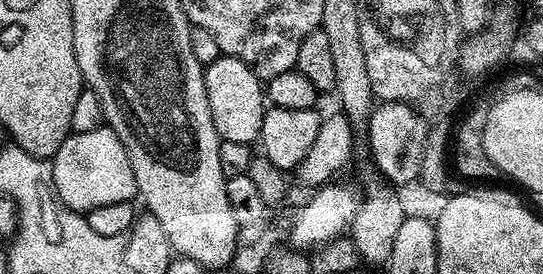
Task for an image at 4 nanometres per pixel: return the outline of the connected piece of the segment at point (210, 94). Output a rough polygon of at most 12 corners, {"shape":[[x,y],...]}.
{"shape":[[242,60],[204,67],[210,116],[225,142],[252,144],[266,109]]}

